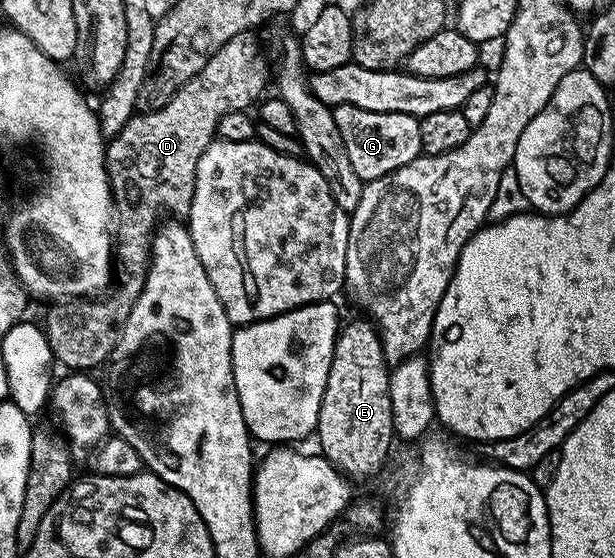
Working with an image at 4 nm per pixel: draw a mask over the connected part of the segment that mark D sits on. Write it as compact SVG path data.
M254 33L238 34L228 40L220 50L209 60L209 64L205 64L205 68L201 68L201 72L197 72L197 76L193 76L193 80L189 80L183 85L179 91L173 96L173 100L169 100L169 104L165 104L156 110L136 113L134 118L129 120L129 124L125 124L125 128L121 128L121 132L115 135L106 143L107 151L107 182L111 186L111 201L113 203L113 214L117 219L117 241L113 246L113 274L116 279L119 278L123 282L127 282L127 294L111 294L104 293L102 296L92 296L89 298L72 298L70 300L59 300L54 303L55 306L47 314L47 324L45 323L45 331L51 349L52 356L56 363L59 362L71 372L91 372L94 366L102 367L108 361L113 352L113 348L117 344L117 340L121 336L121 332L125 328L125 320L129 320L129 312L131 306L137 304L137 296L141 296L143 285L147 279L147 267L151 265L151 240L157 229L157 223L164 216L186 216L191 210L191 201L193 200L193 188L195 187L195 177L197 176L197 160L201 160L201 156L205 152L205 148L209 148L209 144L216 141L219 121L221 116L225 116L234 110L250 111L264 97L267 82L269 86L269 66L267 70L267 58L263 55L263 50L259 47L259 42L255 39Z

